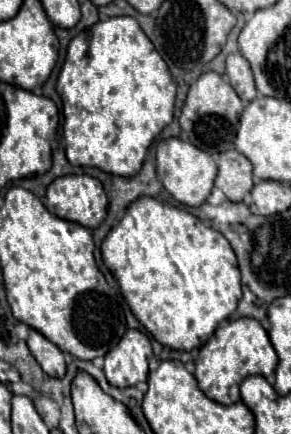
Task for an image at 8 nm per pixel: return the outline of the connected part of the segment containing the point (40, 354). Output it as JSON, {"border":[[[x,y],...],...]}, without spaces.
{"border":[[[30,330],[28,348],[30,348],[32,356],[36,358],[36,362],[42,366],[42,370],[48,376],[52,376],[52,378],[64,378],[64,374],[66,374],[66,362],[64,362],[64,354],[58,350],[56,344],[52,344],[50,340],[46,340],[40,332]]]}

